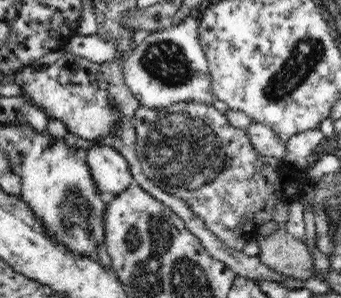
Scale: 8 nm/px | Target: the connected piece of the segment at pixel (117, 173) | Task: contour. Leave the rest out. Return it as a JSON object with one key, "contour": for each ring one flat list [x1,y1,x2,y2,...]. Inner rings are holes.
{"contour":[[92,145,85,151,85,163,97,192,115,197,133,182,126,159,110,146]]}

